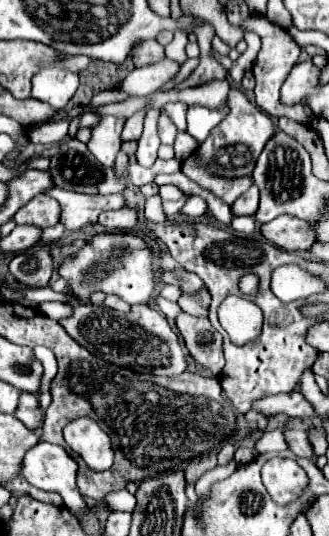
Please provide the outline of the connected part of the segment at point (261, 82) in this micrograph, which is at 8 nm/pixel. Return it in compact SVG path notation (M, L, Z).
M252 17L252 19L248 19L242 27L244 27L244 31L248 31L248 29L256 31L256 33L260 35L260 39L262 39L262 49L260 49L260 53L258 53L258 57L256 57L256 63L254 63L254 69L252 69L254 79L256 79L256 87L254 87L256 105L258 105L264 113L268 113L268 115L272 115L272 117L288 117L288 119L294 119L294 121L300 121L300 123L308 123L308 121L312 119L312 113L310 113L306 107L302 107L302 105L284 107L284 105L278 101L278 97L280 97L280 87L282 87L284 79L288 77L288 71L298 63L298 57L300 57L300 49L302 49L302 47L290 37L288 31L280 29L276 23L268 21L266 17L258 17L258 19Z

